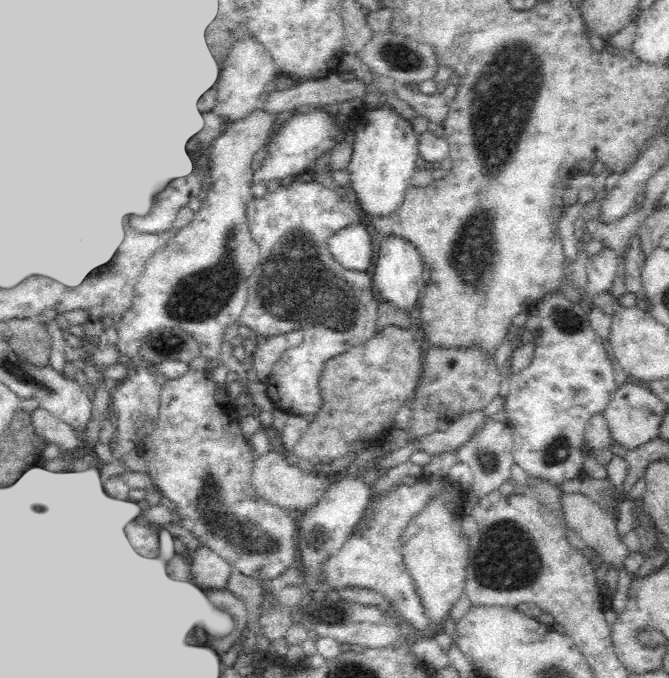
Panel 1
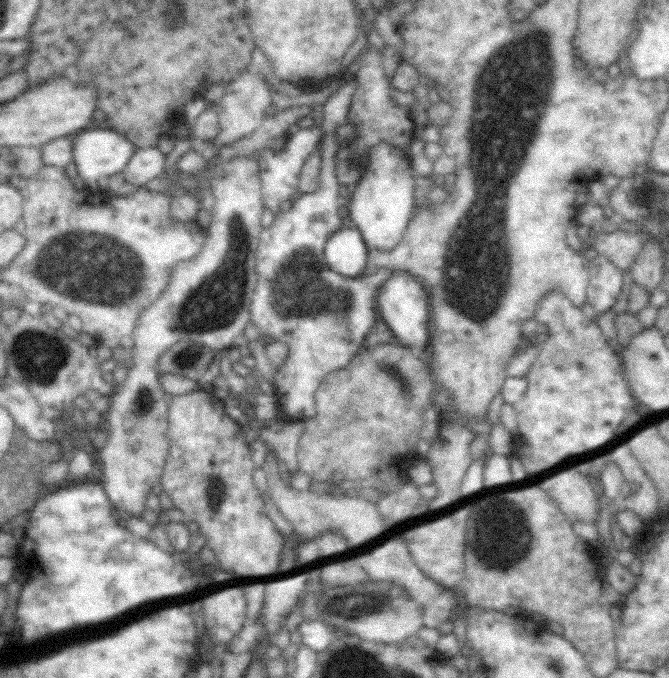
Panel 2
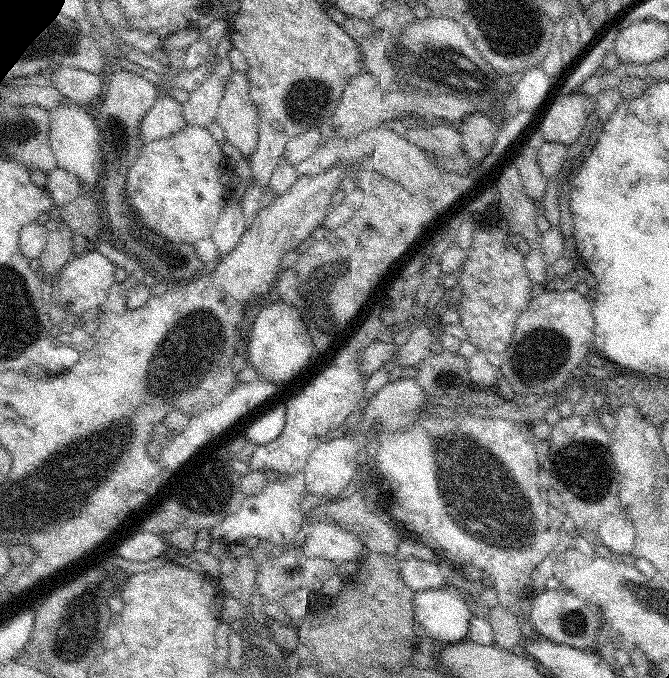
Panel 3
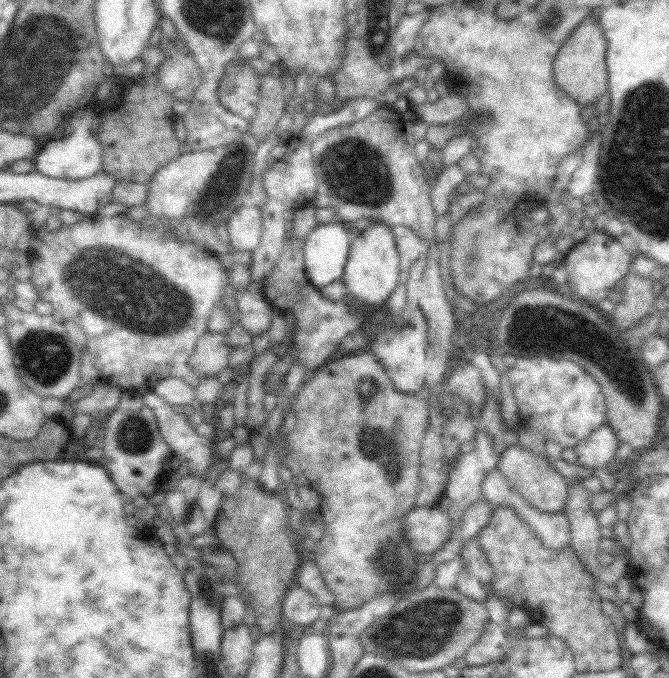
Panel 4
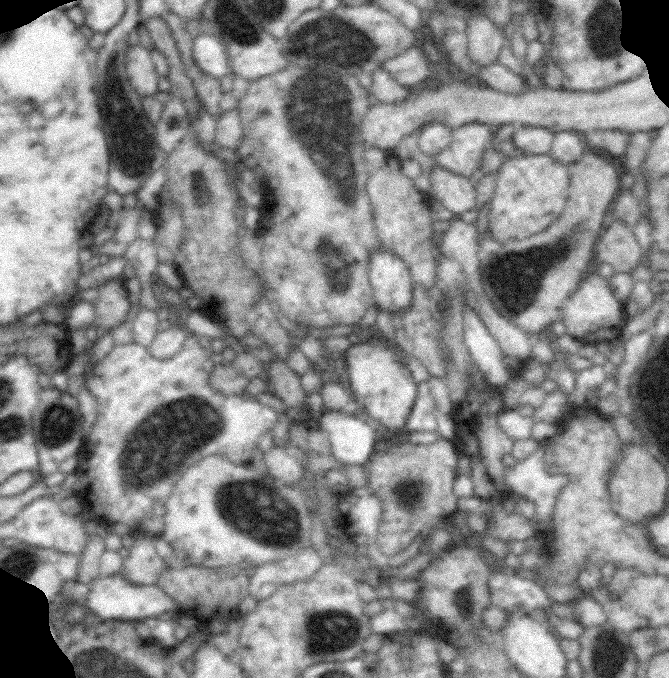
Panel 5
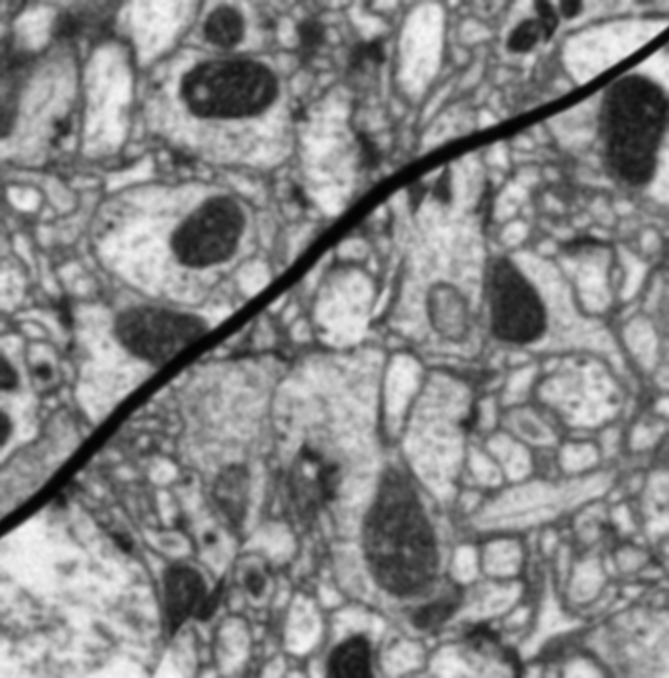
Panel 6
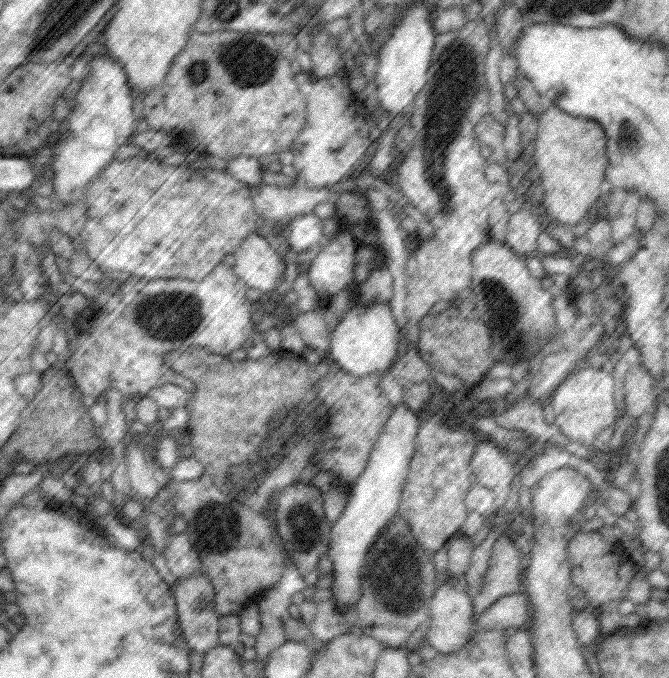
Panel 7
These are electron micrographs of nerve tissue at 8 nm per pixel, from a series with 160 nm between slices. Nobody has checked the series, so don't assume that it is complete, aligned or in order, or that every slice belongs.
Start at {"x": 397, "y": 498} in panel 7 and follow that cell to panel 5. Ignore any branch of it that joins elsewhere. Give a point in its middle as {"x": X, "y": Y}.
{"x": 395, "y": 293}

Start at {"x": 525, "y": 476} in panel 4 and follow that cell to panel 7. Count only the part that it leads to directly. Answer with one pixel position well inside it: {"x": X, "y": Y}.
{"x": 494, "y": 469}

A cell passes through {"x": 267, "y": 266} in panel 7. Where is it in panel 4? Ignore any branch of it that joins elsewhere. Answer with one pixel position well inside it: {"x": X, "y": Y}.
{"x": 245, "y": 226}

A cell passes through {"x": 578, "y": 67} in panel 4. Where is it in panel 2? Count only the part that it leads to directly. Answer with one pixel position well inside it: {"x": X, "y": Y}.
{"x": 609, "y": 4}

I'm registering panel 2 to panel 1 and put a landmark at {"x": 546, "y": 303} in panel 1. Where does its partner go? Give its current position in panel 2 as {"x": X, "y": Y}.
{"x": 550, "y": 313}

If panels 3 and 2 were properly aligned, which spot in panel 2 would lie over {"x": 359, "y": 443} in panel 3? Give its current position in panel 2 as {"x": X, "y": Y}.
{"x": 231, "y": 254}

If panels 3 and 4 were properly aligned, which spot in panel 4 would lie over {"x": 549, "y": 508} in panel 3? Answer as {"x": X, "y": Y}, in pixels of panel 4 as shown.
{"x": 50, "y": 306}

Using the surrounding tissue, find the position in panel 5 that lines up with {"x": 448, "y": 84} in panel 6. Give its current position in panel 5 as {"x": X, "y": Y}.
{"x": 528, "y": 576}

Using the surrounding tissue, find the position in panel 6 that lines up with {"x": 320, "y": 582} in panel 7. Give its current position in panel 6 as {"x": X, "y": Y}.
{"x": 324, "y": 561}

